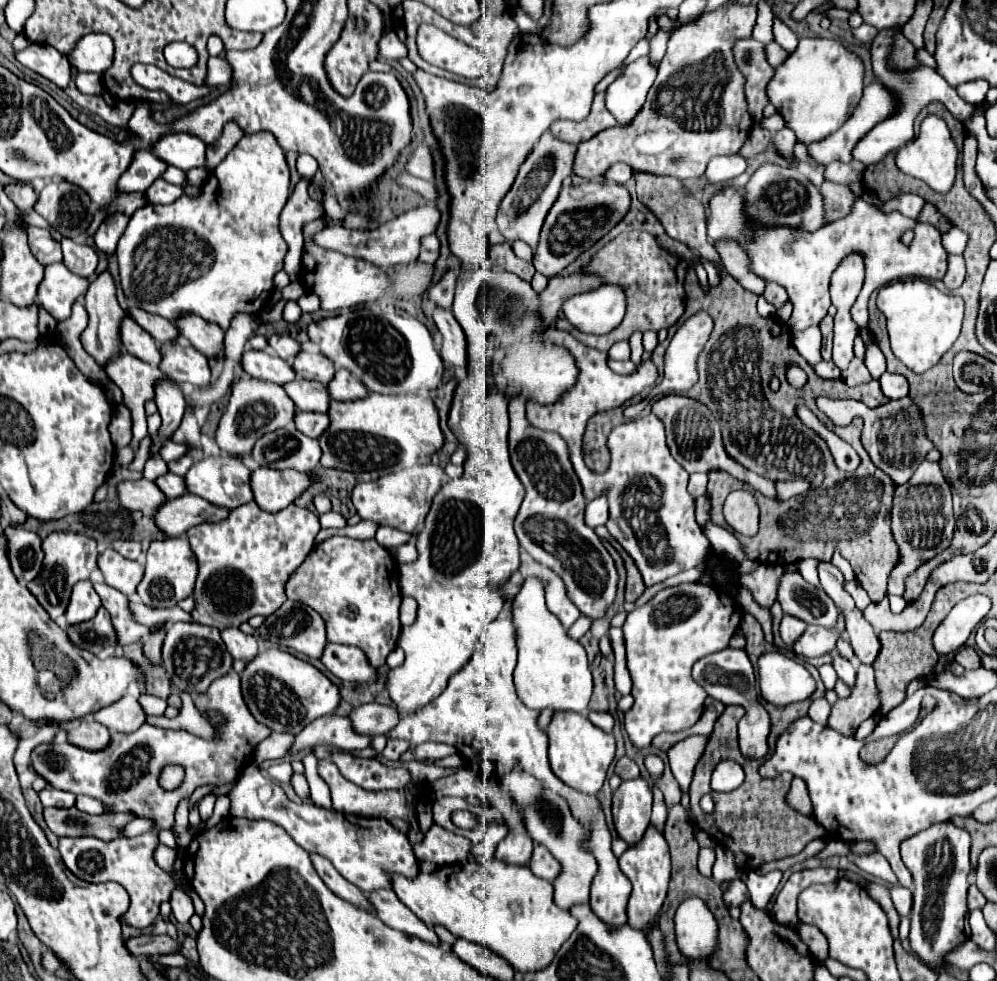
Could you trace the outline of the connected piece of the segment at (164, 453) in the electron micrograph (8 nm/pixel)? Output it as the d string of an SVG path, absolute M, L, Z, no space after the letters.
M169 443L169 447L161 447L159 449L159 457L165 459L167 463L183 457L185 453L187 453L187 447L185 445L177 445L177 443Z

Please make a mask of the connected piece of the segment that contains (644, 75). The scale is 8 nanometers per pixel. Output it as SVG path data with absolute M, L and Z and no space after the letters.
M649 57L633 61L625 67L625 75L607 87L607 109L615 115L617 123L629 123L645 103L645 95L653 85L657 69L649 65Z

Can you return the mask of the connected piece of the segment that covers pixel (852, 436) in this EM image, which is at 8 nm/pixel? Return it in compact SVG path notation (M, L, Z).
M857 421L857 423L851 423L851 425L847 425L847 427L835 427L835 425L833 425L833 431L835 431L841 439L845 439L847 443L859 445L861 427L863 427L863 421Z

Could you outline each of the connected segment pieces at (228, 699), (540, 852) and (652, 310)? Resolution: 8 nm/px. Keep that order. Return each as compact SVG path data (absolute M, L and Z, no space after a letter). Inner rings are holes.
M231 671L221 679L213 681L205 695L197 695L195 707L199 713L207 709L215 709L225 713L227 723L217 727L219 741L205 741L201 737L189 735L187 731L173 731L157 725L145 723L135 733L123 735L113 733L111 743L101 753L89 753L73 747L65 741L65 737L57 737L49 743L41 743L35 747L31 759L33 767L39 775L43 775L49 785L57 789L71 791L73 795L93 795L105 803L109 803L111 811L131 811L135 815L149 817L157 823L157 829L171 829L173 813L177 803L191 795L199 785L229 785L237 779L239 771L247 765L247 749L249 761L253 759L253 749L271 735L267 727L261 727L249 713L239 687L239 675ZM167 763L177 763L185 767L185 781L177 791L163 791L157 783L161 767Z
M535 845L533 855L531 855L531 861L529 861L529 869L533 871L533 875L539 875L541 879L551 881L553 877L559 875L561 865L559 865L559 861L545 847Z
M629 231L621 233L619 237L611 239L605 247L601 247L589 263L581 265L577 269L581 275L595 275L607 285L619 285L625 291L627 299L627 311L619 327L615 327L611 333L605 335L585 335L577 331L573 325L569 325L565 319L557 317L553 321L553 327L569 331L575 339L581 343L595 347L599 351L607 351L613 343L621 339L629 339L631 333L635 331L659 331L671 327L685 311L685 289L683 289L683 279L687 273L687 263L683 259L673 257L669 251L659 247L653 235L645 231Z

